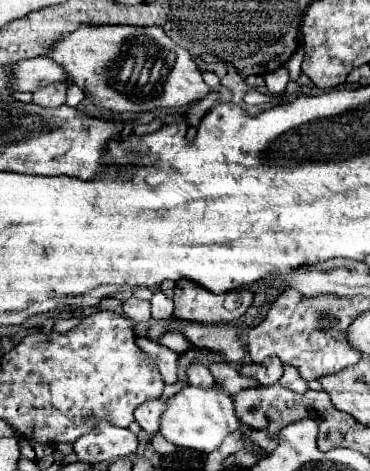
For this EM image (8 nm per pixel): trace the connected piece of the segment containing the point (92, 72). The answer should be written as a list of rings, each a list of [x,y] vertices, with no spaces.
[[[84,23],[70,35],[62,35],[46,57],[64,67],[70,85],[80,87],[92,103],[112,111],[184,107],[210,93],[190,53],[178,47],[160,27],[90,27]]]

